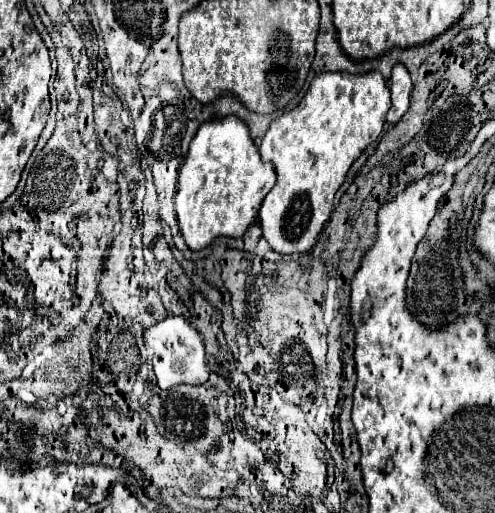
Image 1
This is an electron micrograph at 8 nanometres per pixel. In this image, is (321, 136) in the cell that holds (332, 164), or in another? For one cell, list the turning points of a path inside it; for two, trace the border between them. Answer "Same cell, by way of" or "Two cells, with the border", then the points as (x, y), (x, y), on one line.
Same cell, by way of (328, 150)

